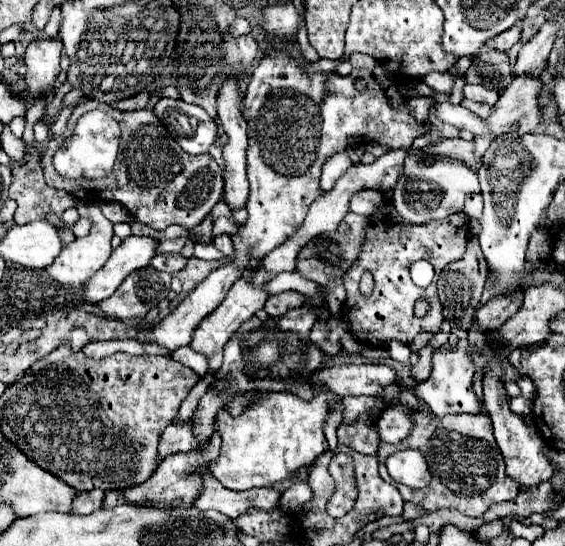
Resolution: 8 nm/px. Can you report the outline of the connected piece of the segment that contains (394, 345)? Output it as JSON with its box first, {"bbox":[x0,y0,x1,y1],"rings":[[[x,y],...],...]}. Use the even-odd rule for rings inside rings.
{"bbox":[388,341,412,365],"rings":[[[392,341],[392,343],[388,345],[388,353],[390,353],[390,357],[392,357],[394,361],[400,361],[402,365],[410,365],[410,355],[412,355],[412,351],[410,351],[408,345],[402,345],[402,343],[398,343],[398,341]]]}

